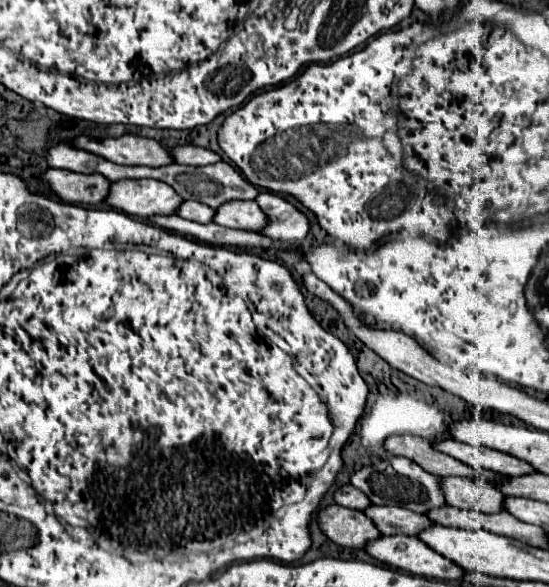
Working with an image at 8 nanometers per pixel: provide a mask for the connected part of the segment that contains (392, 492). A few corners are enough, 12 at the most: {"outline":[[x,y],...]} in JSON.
{"outline":[[390,457],[360,467],[350,485],[372,505],[414,513],[446,505],[438,477]]}

